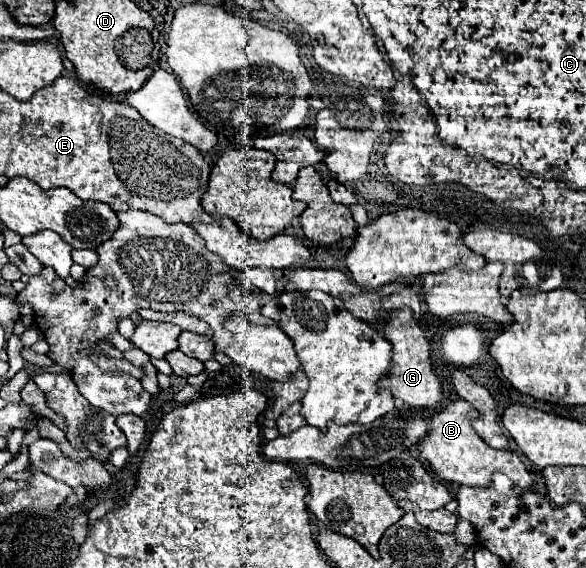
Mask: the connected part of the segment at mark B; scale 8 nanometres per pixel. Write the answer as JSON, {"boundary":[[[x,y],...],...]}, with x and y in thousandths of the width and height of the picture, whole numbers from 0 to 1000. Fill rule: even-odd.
{"boundary":[[[790,702],[763,713],[735,738],[735,752],[729,769],[715,780],[715,794],[722,812],[756,843],[780,854],[800,854],[800,857],[834,857],[838,836],[855,829],[865,836],[879,854],[889,861],[906,861],[910,840],[892,819],[889,805],[875,794],[848,794],[834,787],[814,759],[807,759],[807,738],[814,738],[814,720],[804,710],[794,710]]]}

